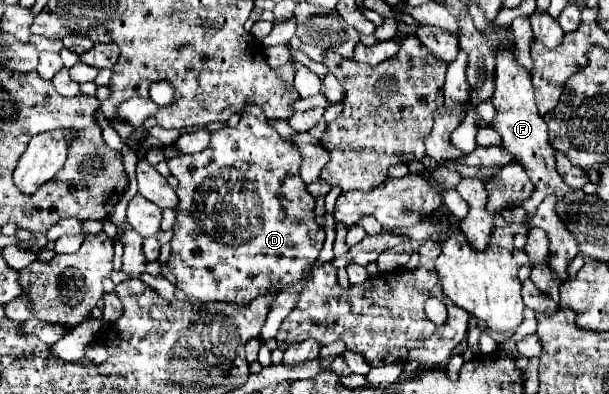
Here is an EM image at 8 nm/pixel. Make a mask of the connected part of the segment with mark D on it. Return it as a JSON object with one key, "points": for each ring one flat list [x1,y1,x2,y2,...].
{"points":[[254,103,244,107,238,127,214,131,212,141,204,151,170,161,170,171,178,179,176,195,180,205,176,209,168,269,176,275,176,285,188,299,244,305,258,295,268,293,272,287,280,291,282,287,296,283,304,269,316,261,324,245,324,227,316,223,314,197,306,191,300,177,300,165,300,153,290,141,278,135,264,111]]}

